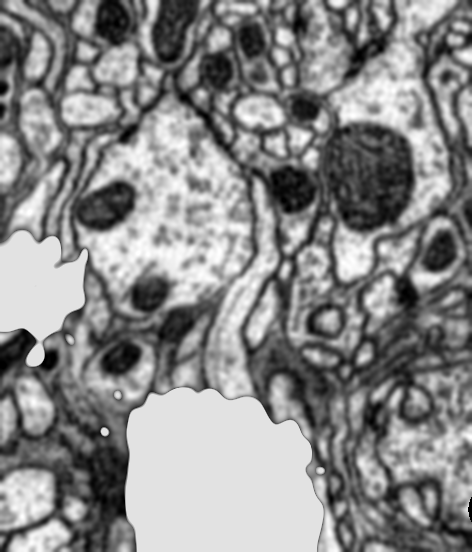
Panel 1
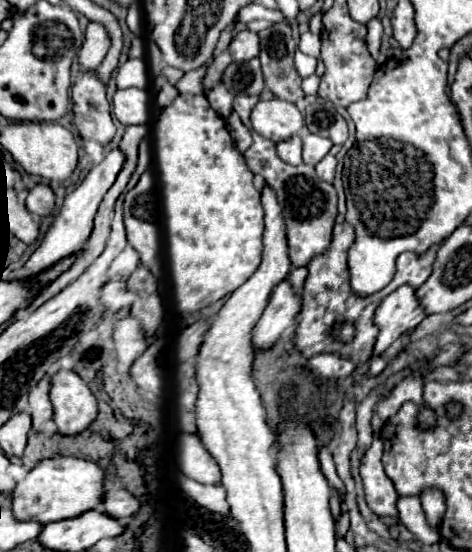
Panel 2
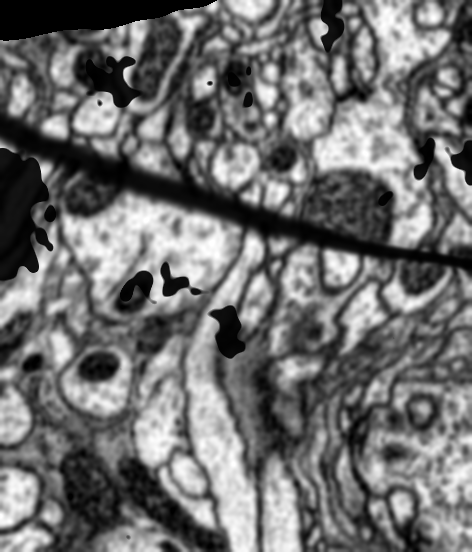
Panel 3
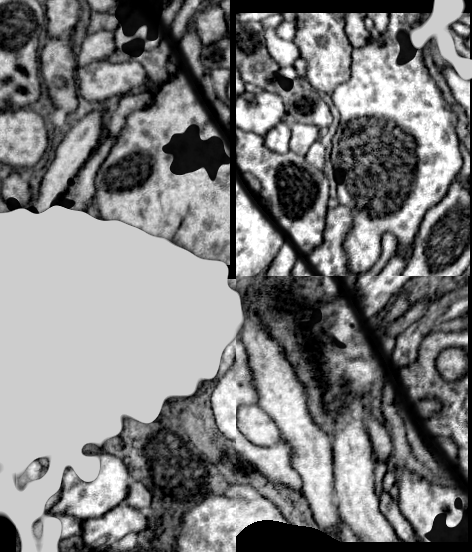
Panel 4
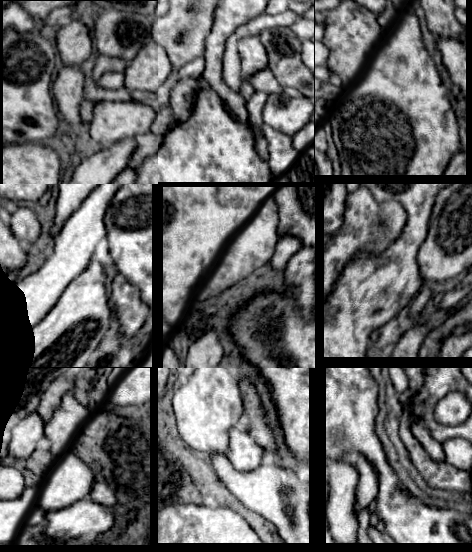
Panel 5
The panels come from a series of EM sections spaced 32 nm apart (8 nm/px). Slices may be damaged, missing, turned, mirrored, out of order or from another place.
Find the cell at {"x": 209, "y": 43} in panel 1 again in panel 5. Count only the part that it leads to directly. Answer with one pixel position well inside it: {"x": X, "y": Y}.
{"x": 254, "y": 56}

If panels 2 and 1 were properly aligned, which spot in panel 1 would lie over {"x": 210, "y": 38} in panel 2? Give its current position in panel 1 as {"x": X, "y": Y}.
{"x": 187, "y": 35}

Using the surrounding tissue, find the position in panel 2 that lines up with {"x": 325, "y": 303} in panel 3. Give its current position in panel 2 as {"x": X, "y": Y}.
{"x": 357, "y": 304}

